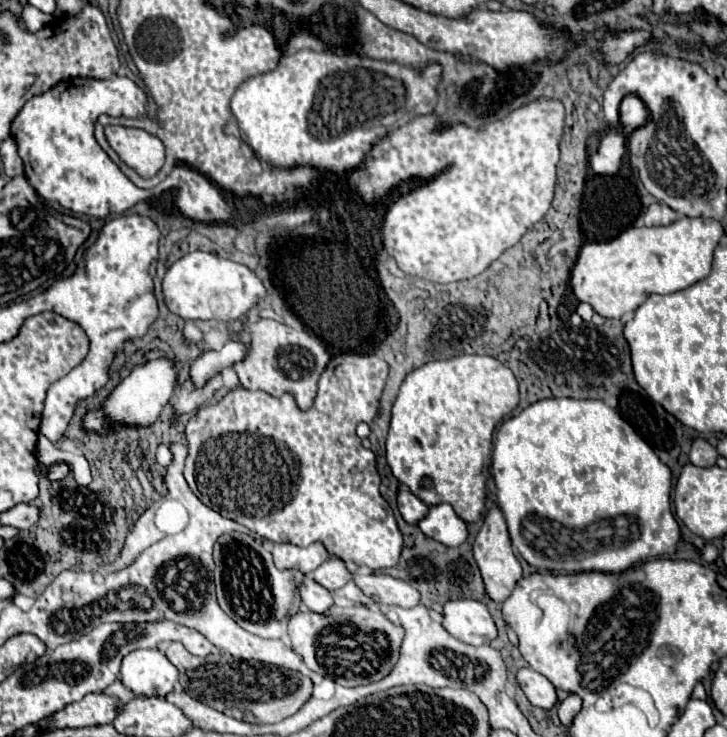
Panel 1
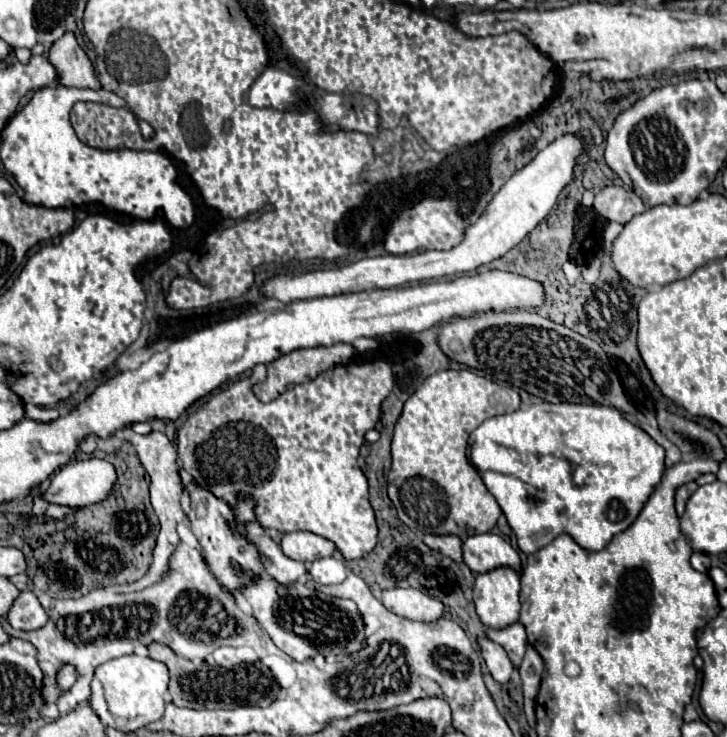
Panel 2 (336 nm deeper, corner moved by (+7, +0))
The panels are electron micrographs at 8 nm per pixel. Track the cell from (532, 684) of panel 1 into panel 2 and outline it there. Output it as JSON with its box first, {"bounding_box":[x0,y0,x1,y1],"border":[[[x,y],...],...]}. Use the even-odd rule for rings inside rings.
{"bounding_box":[478,636,514,684],"border":[[[486,636],[478,638],[478,646],[480,646],[480,652],[482,652],[484,662],[486,662],[486,666],[488,666],[488,672],[494,676],[494,680],[500,682],[500,684],[508,682],[514,666],[512,666],[512,662],[510,662],[508,654],[504,652],[504,648],[498,646],[498,644],[494,644],[494,642],[492,642],[490,638],[486,638]]]}

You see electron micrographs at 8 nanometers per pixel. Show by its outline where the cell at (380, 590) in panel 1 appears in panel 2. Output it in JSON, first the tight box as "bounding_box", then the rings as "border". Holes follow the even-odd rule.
{"bounding_box":[380,588,444,622],"border":[[[414,588],[384,590],[380,594],[380,600],[390,612],[404,616],[408,620],[434,622],[434,620],[442,618],[442,614],[444,614],[444,606],[440,600],[430,598],[430,596],[426,596]]]}

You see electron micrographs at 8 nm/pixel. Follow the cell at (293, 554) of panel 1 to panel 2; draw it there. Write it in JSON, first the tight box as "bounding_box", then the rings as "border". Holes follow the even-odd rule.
{"bounding_box":[280,532,336,562],"border":[[[312,532],[284,534],[280,546],[288,558],[300,560],[300,562],[314,562],[318,558],[332,556],[336,550],[336,546],[328,538],[322,538],[322,536],[312,534]]]}

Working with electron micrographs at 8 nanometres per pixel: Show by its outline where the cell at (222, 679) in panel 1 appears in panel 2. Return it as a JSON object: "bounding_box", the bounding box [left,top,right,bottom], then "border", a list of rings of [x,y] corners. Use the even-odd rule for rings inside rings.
{"bounding_box":[148,642,280,708],"border":[[[152,642],[148,646],[150,658],[158,660],[168,666],[170,670],[170,696],[172,702],[180,708],[236,708],[236,706],[268,706],[276,700],[280,686],[274,680],[270,668],[266,668],[262,662],[254,664],[242,664],[238,668],[226,670],[222,666],[194,666],[190,660],[176,656],[168,646]]]}

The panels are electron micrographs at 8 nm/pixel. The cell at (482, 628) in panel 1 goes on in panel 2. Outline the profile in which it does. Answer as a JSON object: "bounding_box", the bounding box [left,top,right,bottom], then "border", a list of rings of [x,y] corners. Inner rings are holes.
{"bounding_box":[486,622,528,668],"border":[[[520,622],[512,624],[504,630],[488,630],[486,634],[492,642],[500,644],[508,652],[508,658],[512,660],[514,668],[518,668],[522,664],[522,658],[524,658],[526,646],[528,646],[528,638],[526,638],[526,630]]]}

